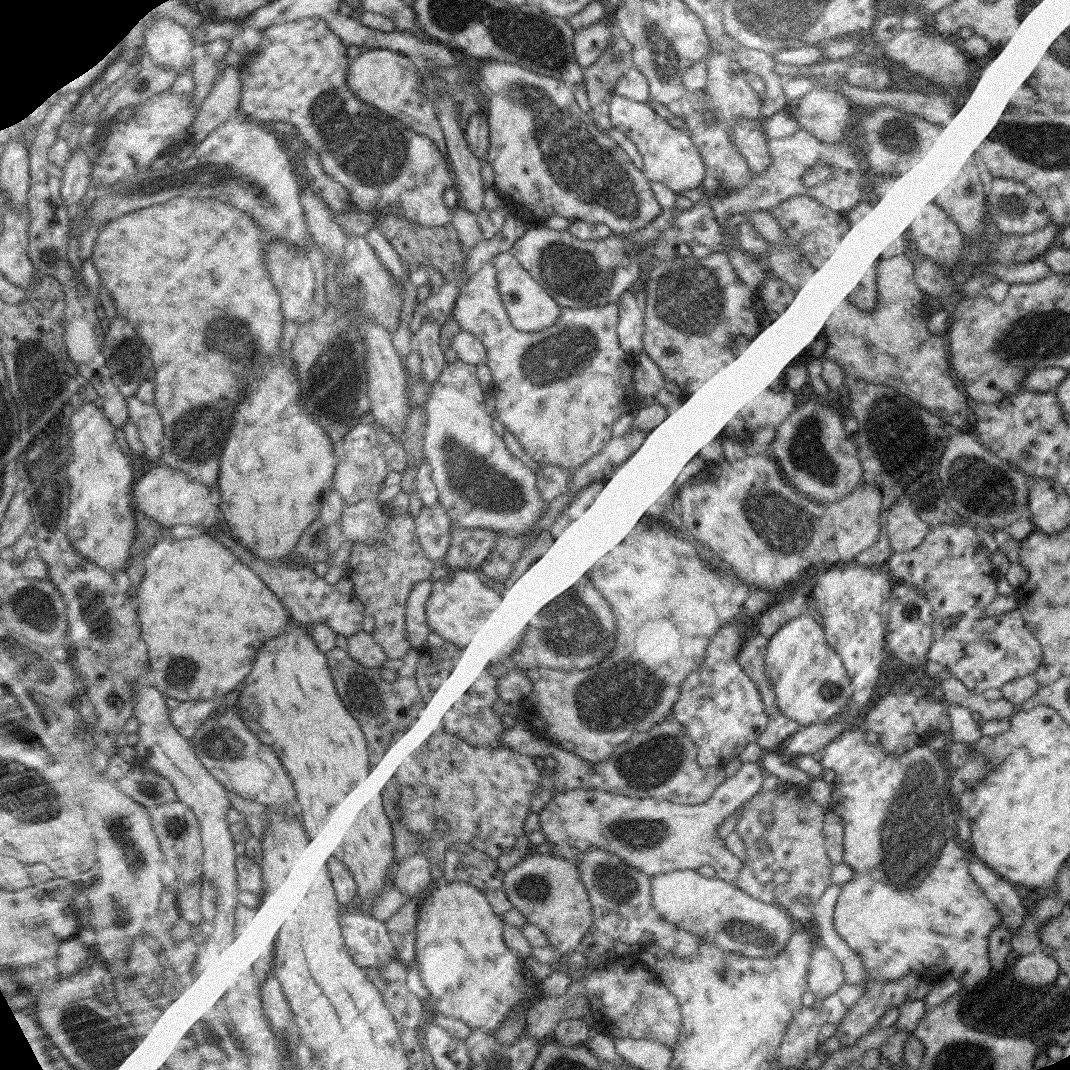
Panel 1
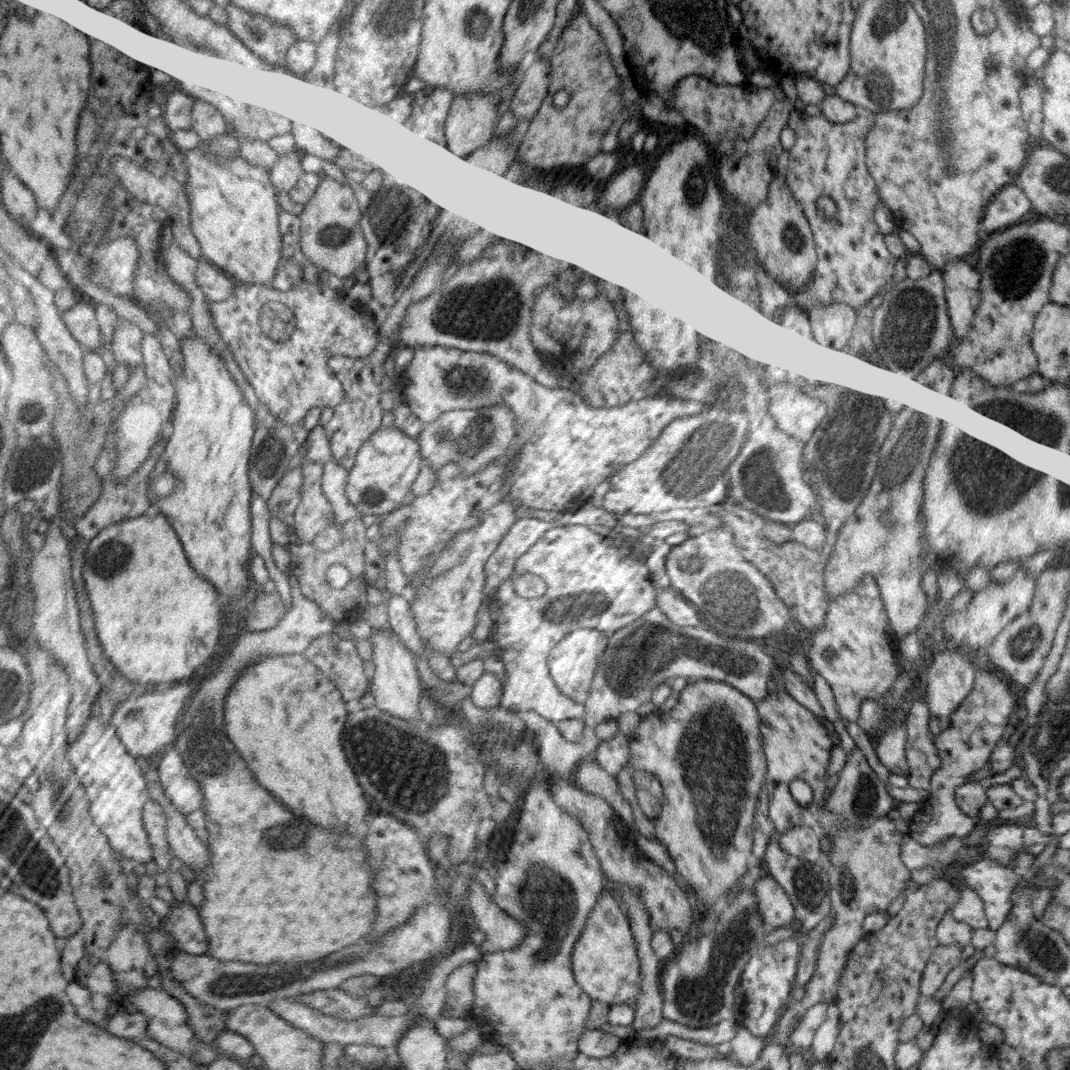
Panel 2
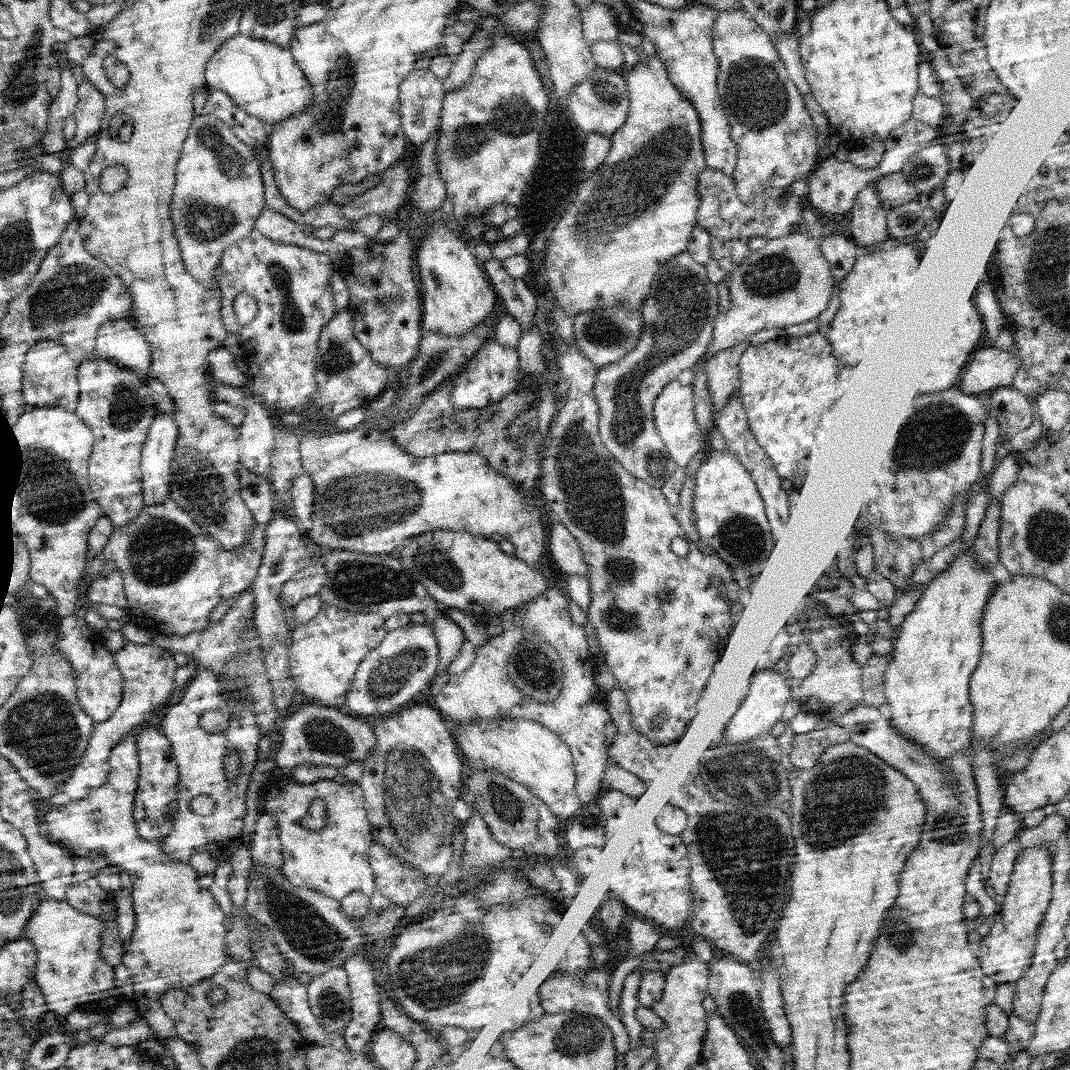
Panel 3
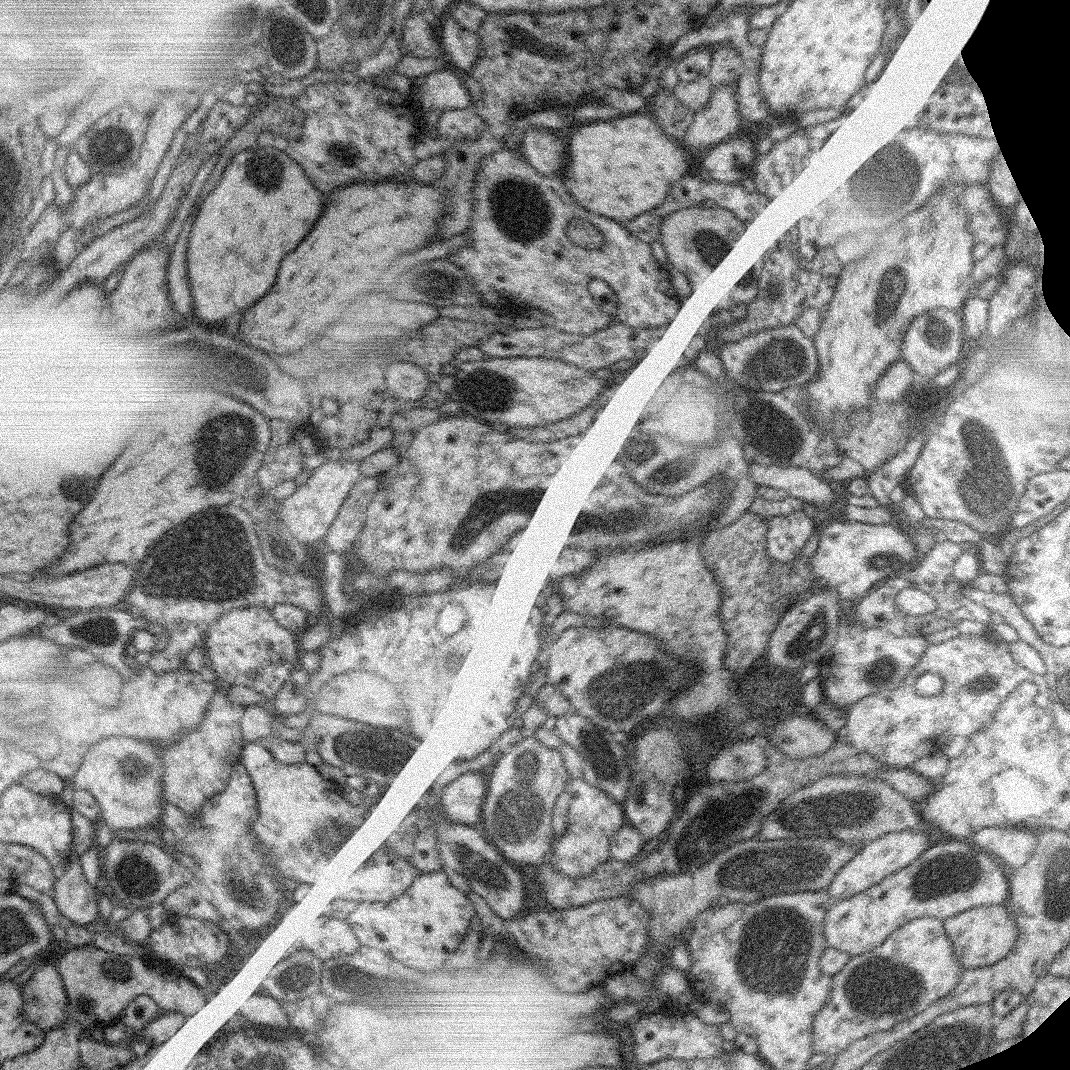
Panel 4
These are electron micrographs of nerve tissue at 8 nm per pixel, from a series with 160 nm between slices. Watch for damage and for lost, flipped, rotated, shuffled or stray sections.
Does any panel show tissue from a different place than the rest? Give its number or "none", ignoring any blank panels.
none

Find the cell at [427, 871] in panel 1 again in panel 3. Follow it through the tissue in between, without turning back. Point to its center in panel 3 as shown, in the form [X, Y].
[992, 368]

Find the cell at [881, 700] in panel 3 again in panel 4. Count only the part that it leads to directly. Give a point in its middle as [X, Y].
[309, 361]

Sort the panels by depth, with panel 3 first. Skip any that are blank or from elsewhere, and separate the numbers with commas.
3, 4, 2, 1

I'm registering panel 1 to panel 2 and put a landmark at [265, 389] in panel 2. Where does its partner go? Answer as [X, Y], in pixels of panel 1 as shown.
[385, 744]

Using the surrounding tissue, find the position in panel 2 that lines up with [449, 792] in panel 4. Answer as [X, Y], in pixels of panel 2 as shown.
[682, 633]

